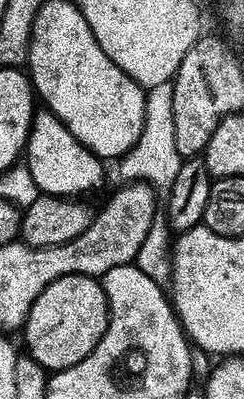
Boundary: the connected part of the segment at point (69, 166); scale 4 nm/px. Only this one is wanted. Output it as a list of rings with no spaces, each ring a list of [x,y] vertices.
[[[49,112],[39,113],[35,117],[25,148],[24,162],[41,193],[51,198],[77,199],[82,196],[78,194],[90,194],[102,182],[103,163],[98,155],[82,146],[80,140],[76,140],[76,136],[64,128],[60,119]]]

